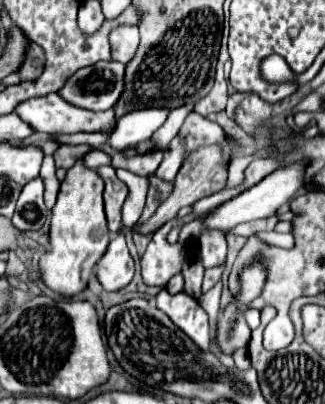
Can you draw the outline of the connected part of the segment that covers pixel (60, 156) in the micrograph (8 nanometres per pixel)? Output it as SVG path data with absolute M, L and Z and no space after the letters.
M62 144L56 152L54 152L54 160L56 160L56 168L72 168L84 154L88 154L92 150L92 146L88 144Z

